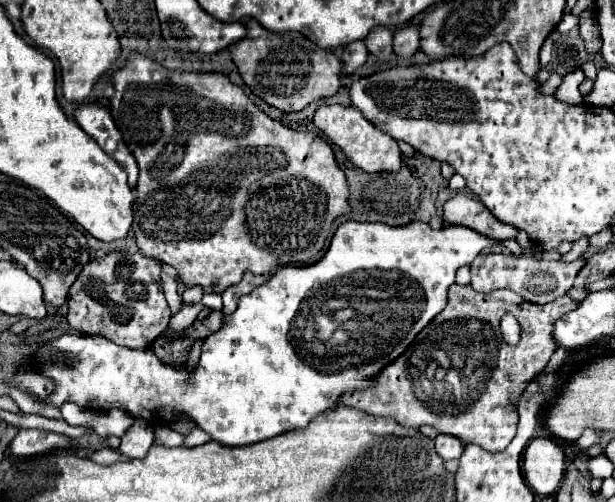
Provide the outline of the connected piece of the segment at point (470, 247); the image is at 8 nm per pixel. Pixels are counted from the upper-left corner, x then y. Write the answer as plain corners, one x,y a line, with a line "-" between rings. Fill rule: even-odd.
344,222
320,262
308,268
284,266
266,284
242,296
238,310
228,314
224,326
204,340
200,364
194,372
162,364
150,348
132,350
104,336
64,334
44,344
34,354
36,364
32,366
44,376
52,376
56,384
52,396
42,404
60,408
64,402
74,402
80,408
96,412
120,408
150,424
154,424
154,420
156,424
166,424
176,416
190,416
214,440
228,446
246,446
288,430
304,428
314,416
336,406
342,394
374,386
378,372
394,362
416,334
446,308
446,294
454,284
456,270
470,264
494,244
496,240
464,226
434,230
424,222
398,228
370,222
-
332,320
338,322
340,328
332,328
-
316,338
324,348
316,348

